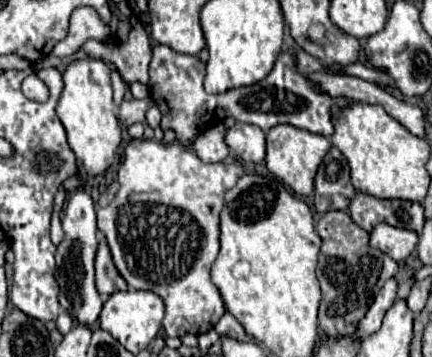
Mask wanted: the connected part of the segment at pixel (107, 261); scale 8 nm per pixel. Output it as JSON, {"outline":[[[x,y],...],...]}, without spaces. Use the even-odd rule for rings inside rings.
{"outline":[[[100,236],[94,266],[96,266],[96,288],[102,298],[108,298],[110,294],[118,290],[128,290],[126,280],[120,276],[120,272],[114,266],[114,260],[112,260],[112,254],[104,236]]]}

